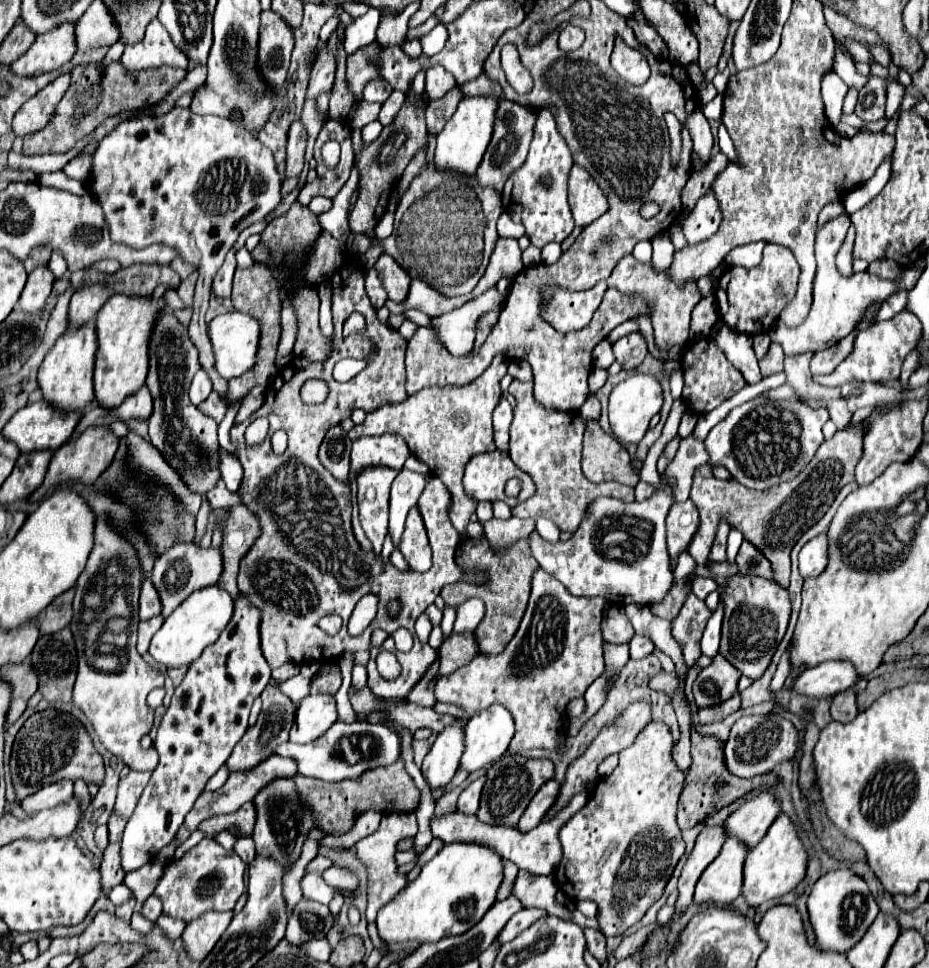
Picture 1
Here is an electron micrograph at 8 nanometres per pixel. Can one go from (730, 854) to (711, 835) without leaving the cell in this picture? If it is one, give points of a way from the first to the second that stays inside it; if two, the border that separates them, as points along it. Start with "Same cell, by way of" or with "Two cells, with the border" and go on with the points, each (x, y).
Two cells, with the border (693, 901), (695, 887), (702, 872), (720, 854), (720, 850), (726, 843), (728, 836)

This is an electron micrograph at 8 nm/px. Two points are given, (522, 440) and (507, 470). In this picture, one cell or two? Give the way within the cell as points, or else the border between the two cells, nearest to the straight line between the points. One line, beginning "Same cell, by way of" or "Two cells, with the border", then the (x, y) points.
Two cells, with the border (509, 452), (510, 458), (512, 458), (512, 462), (516, 464), (517, 469), (522, 470), (526, 474), (529, 474), (529, 477), (533, 479), (533, 482)

